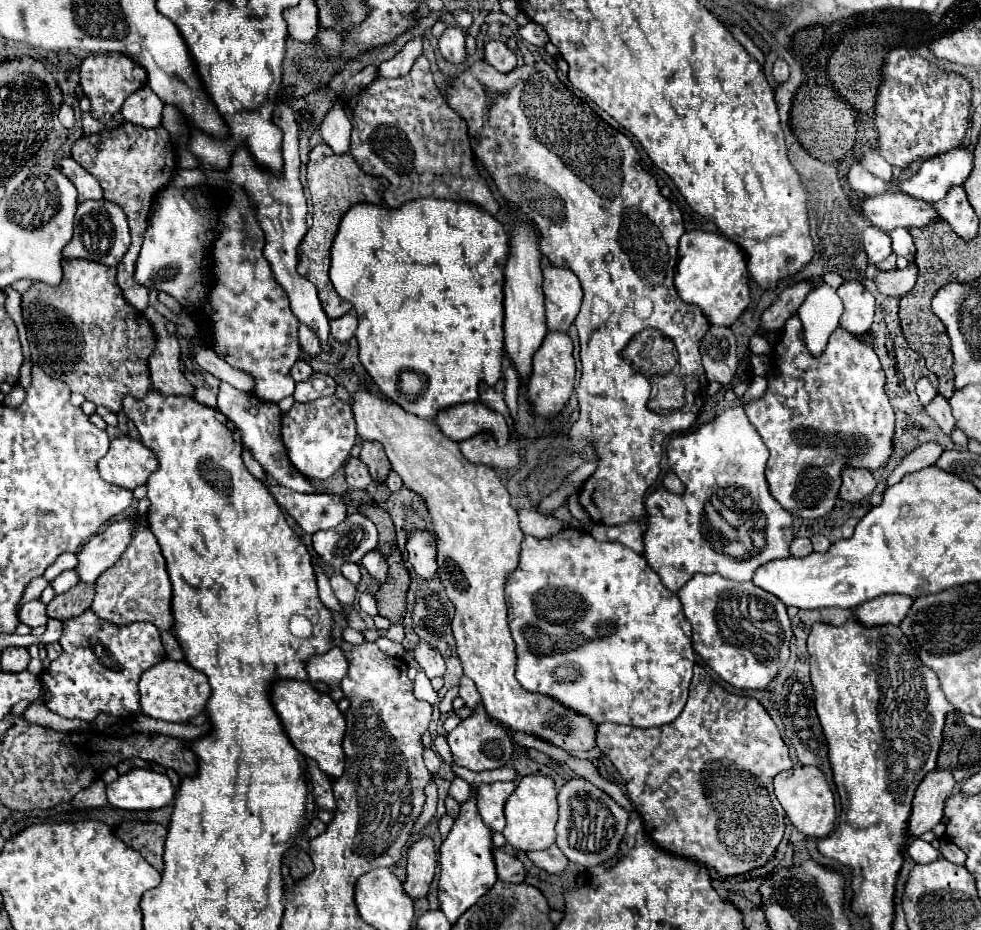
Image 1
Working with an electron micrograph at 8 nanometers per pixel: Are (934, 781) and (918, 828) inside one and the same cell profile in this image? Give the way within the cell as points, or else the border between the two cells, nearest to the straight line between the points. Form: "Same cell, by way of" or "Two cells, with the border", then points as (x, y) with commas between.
Same cell, by way of (921, 827)

